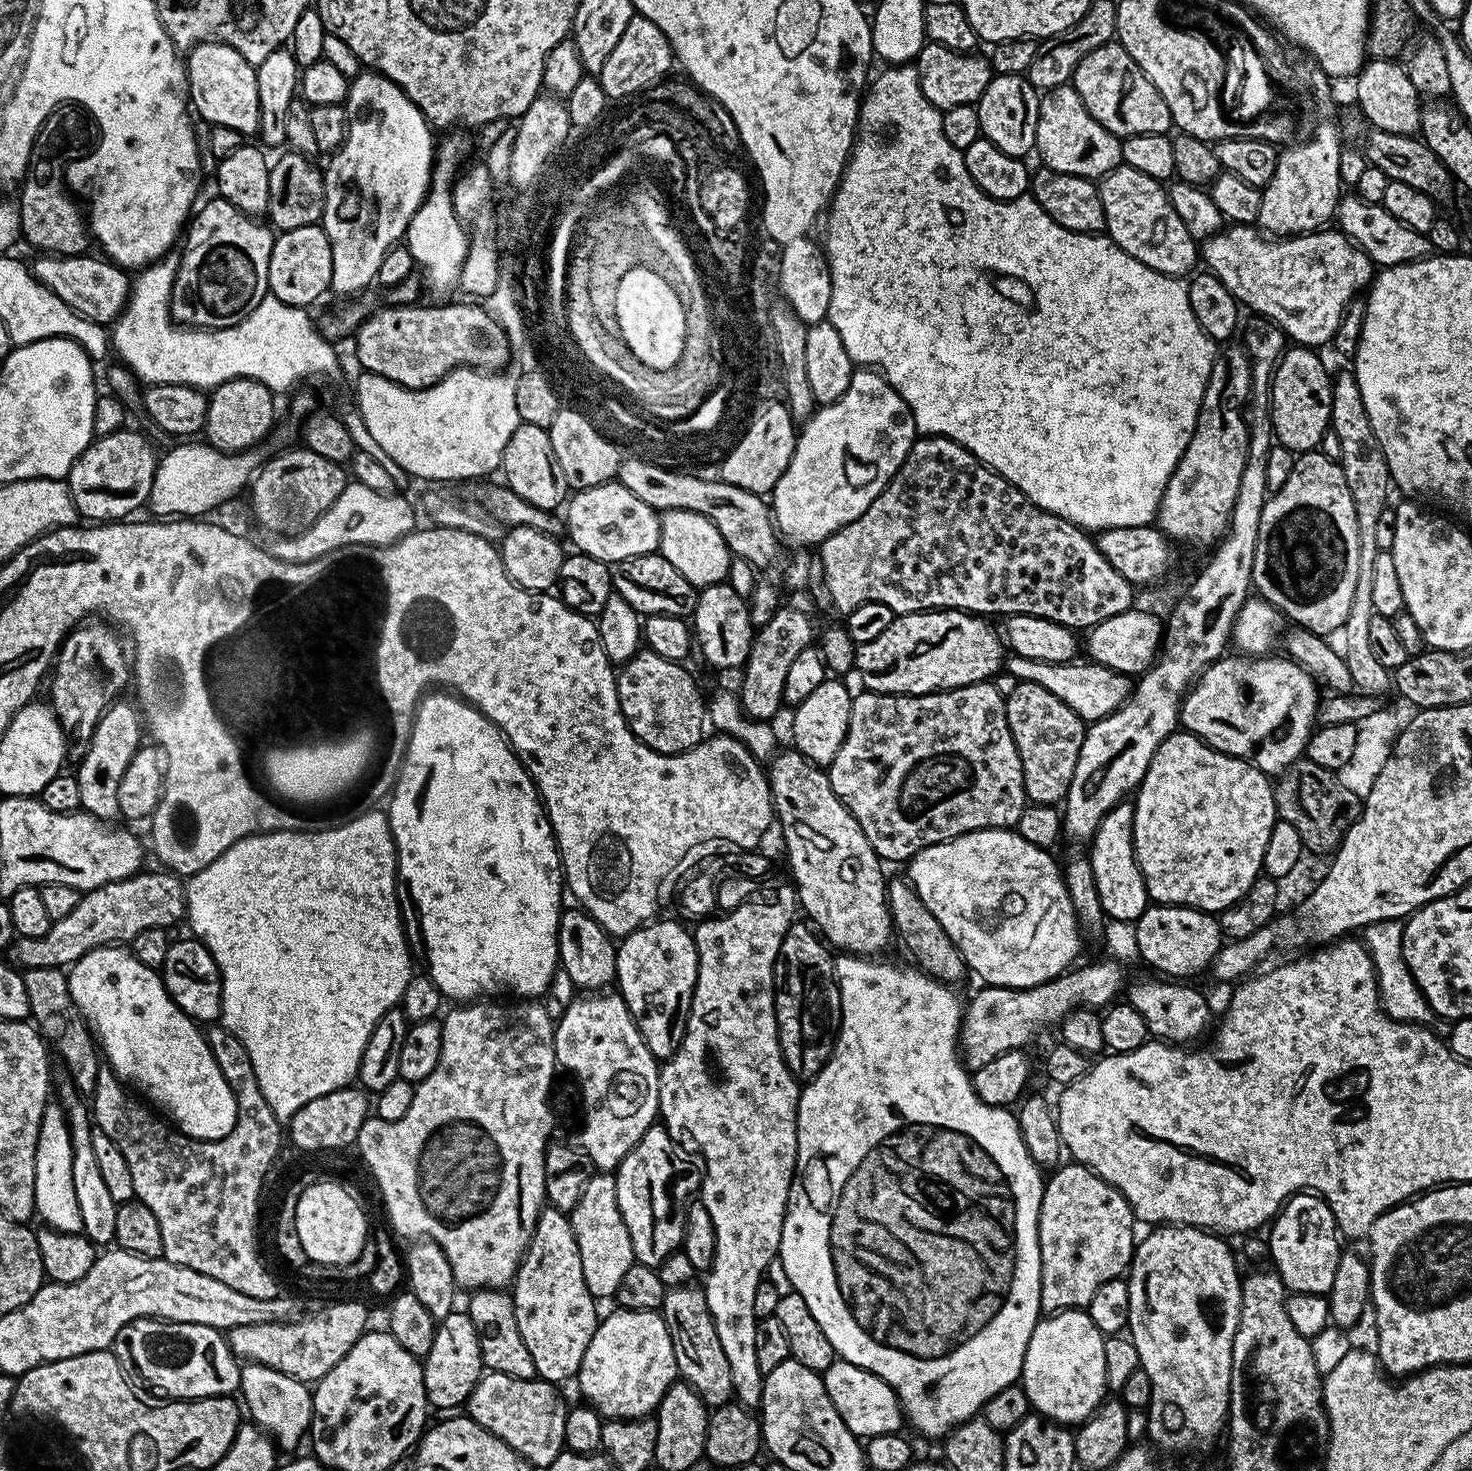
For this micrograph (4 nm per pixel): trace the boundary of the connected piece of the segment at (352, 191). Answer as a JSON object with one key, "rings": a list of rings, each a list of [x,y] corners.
{"rings":[[[371,70],[361,71],[360,75],[351,77],[348,86],[348,98],[343,103],[344,111],[348,114],[348,129],[344,135],[344,141],[340,143],[337,152],[331,153],[328,168],[323,169],[324,173],[324,189],[326,190],[326,202],[324,203],[324,219],[322,227],[326,230],[326,234],[330,238],[330,250],[334,254],[334,274],[332,275],[331,291],[337,292],[340,296],[348,296],[344,298],[352,298],[355,292],[360,292],[368,283],[373,283],[378,274],[378,266],[382,266],[382,258],[386,258],[386,254],[397,244],[405,239],[408,231],[408,223],[410,218],[418,210],[418,206],[424,200],[424,195],[428,192],[428,183],[432,181],[432,162],[434,159],[434,129],[428,123],[428,119],[422,114],[422,110],[418,110],[418,106],[406,95],[406,93],[398,87],[390,78],[383,76],[381,72],[373,72]]]}

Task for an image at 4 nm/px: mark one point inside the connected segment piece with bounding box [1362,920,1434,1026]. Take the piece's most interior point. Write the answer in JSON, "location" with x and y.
{"location":[1401,998]}

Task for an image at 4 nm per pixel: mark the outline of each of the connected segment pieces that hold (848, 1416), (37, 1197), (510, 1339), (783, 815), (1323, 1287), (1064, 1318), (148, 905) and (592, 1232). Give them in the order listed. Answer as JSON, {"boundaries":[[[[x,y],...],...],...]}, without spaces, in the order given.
{"boundaries":[[[[839,1358],[822,1375],[826,1394],[830,1394],[830,1402],[834,1402],[834,1410],[838,1410],[842,1422],[846,1422],[848,1429],[857,1438],[901,1431],[900,1424],[903,1425],[905,1419],[900,1399],[881,1376],[875,1376],[874,1373]]],[[[52,1102],[47,1105],[42,1114],[40,1133],[37,1140],[37,1154],[34,1158],[34,1202],[35,1215],[41,1216],[43,1223],[49,1228],[59,1232],[80,1232],[82,1229],[82,1213],[78,1211],[78,1198],[74,1194],[74,1174],[70,1170],[72,1165],[72,1143],[68,1129],[68,1115],[64,1113],[59,1103]]],[[[482,1288],[471,1293],[466,1305],[470,1322],[474,1322],[474,1331],[478,1333],[478,1346],[482,1346],[482,1362],[489,1372],[510,1374],[510,1378],[523,1380],[537,1379],[534,1358],[522,1342],[522,1330],[518,1330],[518,1318],[514,1314],[514,1302],[511,1291],[498,1288]]],[[[780,750],[772,756],[766,775],[768,787],[772,789],[772,806],[778,817],[778,828],[780,824],[784,831],[784,848],[788,851],[788,864],[792,867],[790,880],[795,887],[802,912],[809,916],[807,919],[833,949],[840,948],[836,950],[865,958],[883,953],[880,951],[894,940],[894,929],[888,907],[886,877],[880,869],[882,861],[870,846],[866,834],[862,834],[850,810],[846,810],[846,806],[834,794],[827,771],[819,764],[812,764],[800,752]]],[[[1308,1190],[1298,1192],[1276,1213],[1271,1221],[1271,1228],[1272,1233],[1267,1233],[1266,1236],[1270,1260],[1271,1263],[1276,1263],[1273,1264],[1274,1271],[1280,1275],[1289,1293],[1301,1292],[1302,1294],[1318,1294],[1319,1296],[1327,1294],[1330,1286],[1334,1286],[1334,1270],[1338,1270],[1338,1258],[1342,1251],[1336,1219],[1328,1201]]],[[[1069,1310],[1067,1312],[1058,1312],[1049,1315],[1047,1318],[1041,1318],[1036,1321],[1034,1330],[1030,1334],[1030,1342],[1026,1346],[1026,1358],[1024,1359],[1024,1365],[1020,1371],[1020,1380],[1022,1381],[1022,1387],[1029,1405],[1039,1415],[1047,1416],[1048,1419],[1056,1421],[1058,1424],[1065,1426],[1079,1426],[1088,1419],[1089,1416],[1095,1413],[1096,1409],[1100,1407],[1102,1401],[1106,1396],[1106,1350],[1104,1349],[1104,1341],[1106,1337],[1104,1333],[1098,1330],[1098,1326],[1094,1326],[1094,1322],[1088,1316],[1087,1311],[1084,1310]]],[[[141,870],[135,876],[125,880],[110,882],[106,886],[98,886],[94,890],[83,893],[78,906],[74,906],[74,911],[66,914],[66,918],[53,920],[50,930],[46,930],[44,936],[19,937],[11,945],[10,956],[13,956],[11,959],[24,970],[30,968],[59,968],[64,970],[75,964],[78,958],[82,958],[90,950],[120,946],[125,942],[131,942],[138,934],[142,934],[142,930],[152,930],[154,928],[175,929],[175,924],[179,920],[181,923],[186,916],[186,909],[188,907],[186,884],[174,872],[167,870],[159,871],[147,872],[147,870]]],[[[597,1171],[590,1182],[586,1182],[586,1190],[582,1190],[582,1198],[578,1198],[578,1206],[574,1206],[570,1219],[572,1233],[578,1242],[578,1254],[582,1258],[582,1278],[586,1278],[586,1290],[590,1290],[593,1298],[615,1297],[634,1257],[626,1222],[622,1222],[622,1210],[618,1210],[618,1186],[612,1172]]]]}

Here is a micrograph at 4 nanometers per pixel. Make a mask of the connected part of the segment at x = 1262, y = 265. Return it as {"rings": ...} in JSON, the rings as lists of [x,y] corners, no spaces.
{"rings":[[[1232,224],[1203,241],[1202,260],[1245,309],[1253,308],[1260,318],[1280,327],[1289,341],[1316,350],[1331,341],[1346,306],[1374,279],[1372,259],[1343,232],[1328,231],[1273,242],[1255,227]]]}

